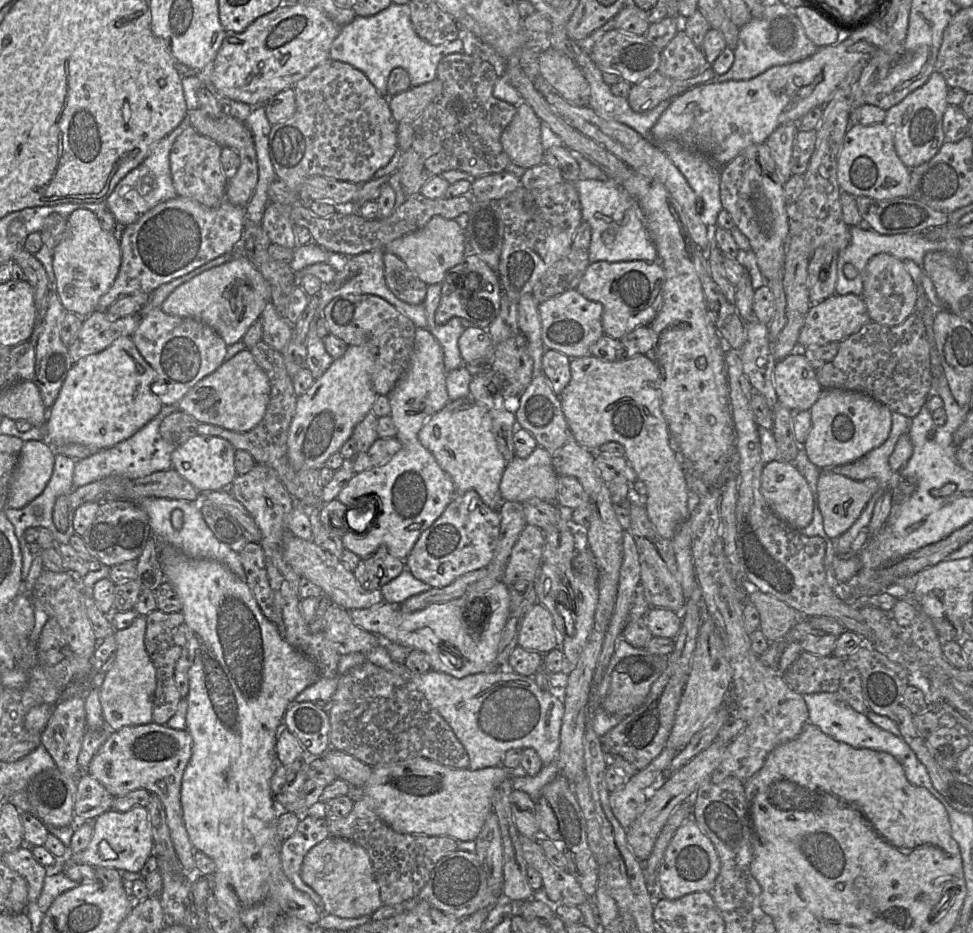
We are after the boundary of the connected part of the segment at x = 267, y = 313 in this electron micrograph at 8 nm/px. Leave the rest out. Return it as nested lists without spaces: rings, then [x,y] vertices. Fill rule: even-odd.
[[[272,303],[264,308],[259,320],[263,326],[262,340],[273,349],[282,352],[294,337],[294,328],[276,310]]]

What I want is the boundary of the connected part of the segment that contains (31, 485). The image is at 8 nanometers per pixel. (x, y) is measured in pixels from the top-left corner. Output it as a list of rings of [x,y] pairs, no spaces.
[[[47,441],[24,442],[10,484],[8,507],[23,508],[43,492],[53,473],[55,456]]]

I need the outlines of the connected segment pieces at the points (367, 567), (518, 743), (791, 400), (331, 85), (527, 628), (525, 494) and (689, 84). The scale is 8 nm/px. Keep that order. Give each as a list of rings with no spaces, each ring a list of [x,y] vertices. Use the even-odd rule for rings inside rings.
[[[380,547],[373,555],[361,559],[353,574],[365,590],[377,590],[406,568],[405,561],[393,556],[386,547]]]
[[[384,642],[367,653],[340,655],[337,674],[341,676],[366,661],[412,682],[423,693],[465,748],[469,756],[469,769],[501,766],[505,753],[512,748],[533,748],[543,765],[558,759],[564,704],[558,695],[540,689],[533,677],[515,673],[508,668],[463,678],[455,678],[435,670],[415,675],[404,663],[391,659]]]
[[[790,354],[777,361],[773,384],[779,403],[790,410],[810,410],[823,390],[805,354]]]
[[[327,59],[298,81],[293,89],[296,111],[287,120],[272,125],[268,150],[276,178],[298,194],[297,201],[302,202],[299,186],[311,176],[363,184],[389,163],[398,149],[398,122],[392,115],[388,99],[378,93],[363,72],[348,63]]]
[[[539,602],[529,609],[521,621],[518,645],[541,654],[560,647],[560,636],[555,629],[553,618]]]
[[[540,446],[527,458],[507,462],[499,490],[505,501],[524,502],[531,498],[555,503],[558,475],[548,452]]]
[[[711,66],[701,74],[686,80],[671,79],[657,71],[633,84],[627,101],[635,112],[649,112],[667,99],[673,99],[696,86],[712,82],[716,76],[718,75]]]

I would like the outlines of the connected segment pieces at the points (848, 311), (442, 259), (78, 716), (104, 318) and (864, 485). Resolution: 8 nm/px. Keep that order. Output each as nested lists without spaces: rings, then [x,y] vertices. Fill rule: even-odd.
[[[833,294],[822,302],[810,306],[798,337],[798,344],[807,348],[809,346],[825,345],[834,341],[841,342],[858,332],[870,321],[866,304],[861,296]]]
[[[434,216],[423,228],[388,243],[385,251],[403,260],[407,267],[427,285],[441,284],[448,270],[465,257],[464,240],[464,231],[455,219]]]
[[[85,696],[60,700],[41,732],[43,745],[63,774],[77,778],[81,774],[78,756],[86,731]]]
[[[95,310],[82,319],[81,329],[68,347],[74,364],[86,356],[105,350],[120,337],[132,337],[142,316],[135,314],[119,318],[109,315],[107,311]]]
[[[821,470],[817,481],[818,505],[823,516],[823,526],[826,534],[830,538],[836,539],[847,531],[859,518],[879,487],[879,482],[874,478],[856,481],[831,470]]]

